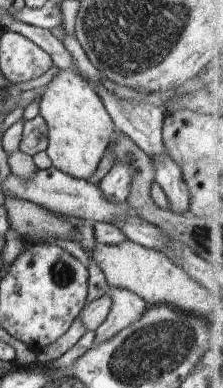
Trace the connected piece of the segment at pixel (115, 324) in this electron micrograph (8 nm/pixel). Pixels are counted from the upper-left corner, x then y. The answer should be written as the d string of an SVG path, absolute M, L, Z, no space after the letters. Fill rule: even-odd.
M107 286L106 293L111 300L108 318L97 328L94 345L100 346L120 334L126 327L138 322L146 312L146 303L133 292Z

